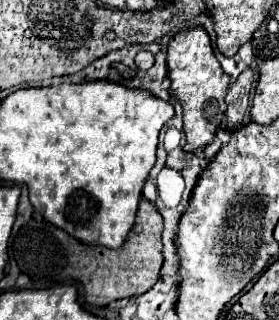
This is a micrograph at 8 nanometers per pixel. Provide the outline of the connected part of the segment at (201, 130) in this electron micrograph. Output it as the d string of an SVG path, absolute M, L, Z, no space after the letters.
M192 26L176 34L168 44L168 76L172 80L170 94L182 104L184 110L184 150L194 152L200 146L206 146L214 140L220 120L226 112L226 92L230 86L230 76L222 70L220 62L214 56L212 42L208 32L202 26Z

